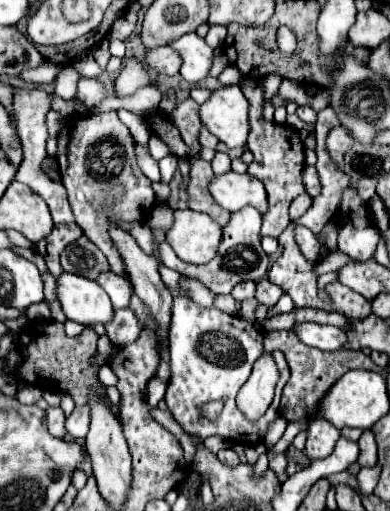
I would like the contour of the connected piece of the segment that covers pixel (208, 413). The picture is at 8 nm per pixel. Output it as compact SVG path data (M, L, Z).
M210 401L210 403L206 403L206 405L200 407L200 413L204 413L204 417L210 419L210 421L214 421L220 415L220 411L222 411L220 401Z

